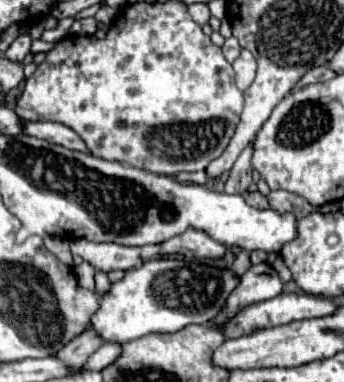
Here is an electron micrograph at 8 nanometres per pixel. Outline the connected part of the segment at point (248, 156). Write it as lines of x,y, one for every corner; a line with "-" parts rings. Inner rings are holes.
252,143
240,153
238,161
234,163
232,171
230,171
230,177
224,185
224,191
226,193
246,193
248,185
252,183

